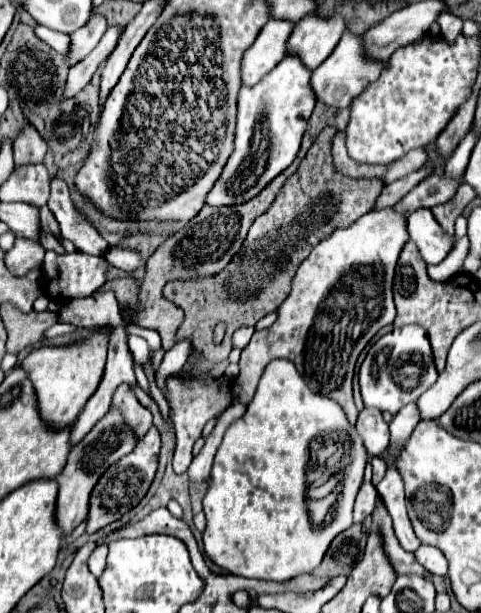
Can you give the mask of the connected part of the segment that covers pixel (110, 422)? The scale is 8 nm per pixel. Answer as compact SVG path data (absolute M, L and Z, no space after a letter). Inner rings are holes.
M110 410L84 438L82 442L78 442L78 446L74 446L68 454L68 462L64 466L64 470L56 476L56 482L60 486L58 490L58 500L56 500L56 524L62 530L62 538L66 540L74 528L86 520L88 514L88 498L90 492L94 488L94 484L98 482L98 478L104 474L104 470L108 466L112 466L114 462L118 462L122 456L130 454L136 446L136 436L130 432L130 428L124 424L122 416L118 414L118 410Z

